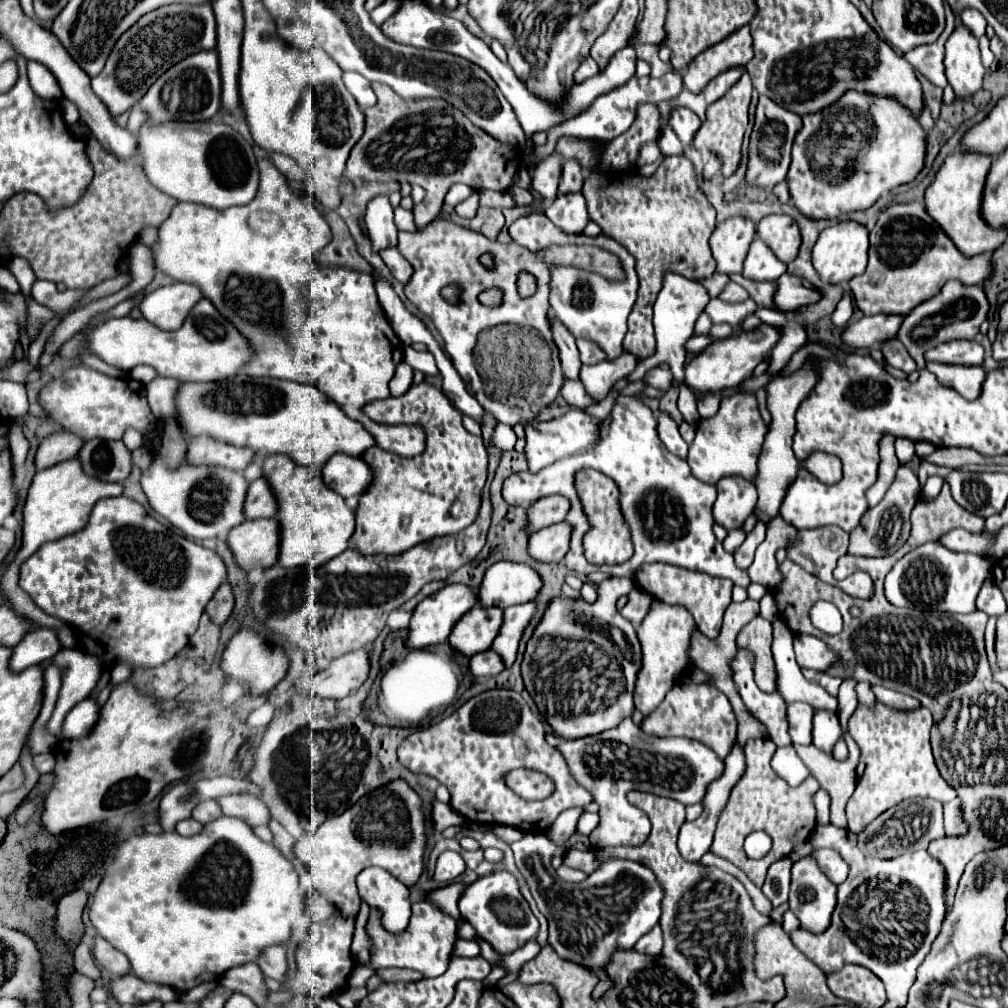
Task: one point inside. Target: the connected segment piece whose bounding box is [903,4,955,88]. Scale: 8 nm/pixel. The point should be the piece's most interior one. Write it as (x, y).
(928, 59)

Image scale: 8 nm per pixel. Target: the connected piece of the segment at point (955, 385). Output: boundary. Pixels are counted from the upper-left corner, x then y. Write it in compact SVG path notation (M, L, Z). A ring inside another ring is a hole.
M927 362L927 368L937 376L941 384L957 390L967 400L975 400L979 396L985 380L985 370L981 366L955 366L955 364Z

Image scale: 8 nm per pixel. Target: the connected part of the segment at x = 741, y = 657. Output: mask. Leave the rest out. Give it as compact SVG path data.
M739 649L737 658L733 660L733 676L737 690L745 702L745 706L767 726L771 740L777 746L791 746L791 738L787 734L787 720L785 720L785 702L779 694L765 694L753 682L753 653Z

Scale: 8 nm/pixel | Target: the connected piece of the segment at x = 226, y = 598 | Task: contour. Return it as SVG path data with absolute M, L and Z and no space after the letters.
M223 582L223 584L217 588L215 596L209 600L207 606L209 606L209 618L211 618L211 622L213 622L213 624L223 624L223 622L229 618L231 610L233 610L231 586L229 586L227 582Z

